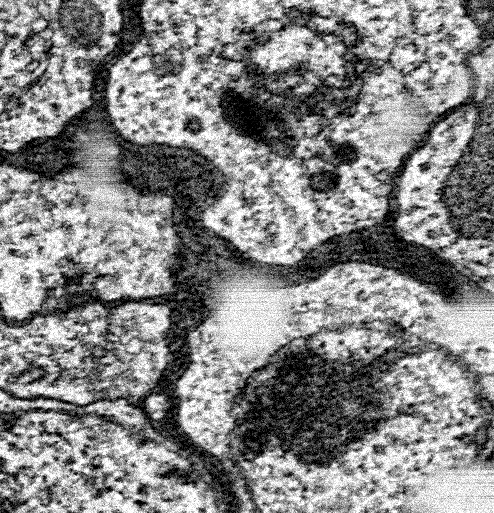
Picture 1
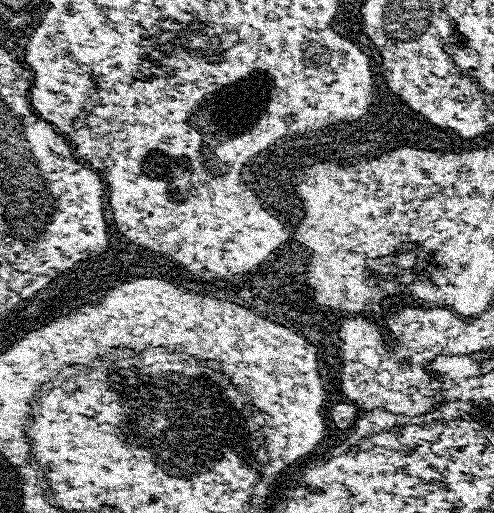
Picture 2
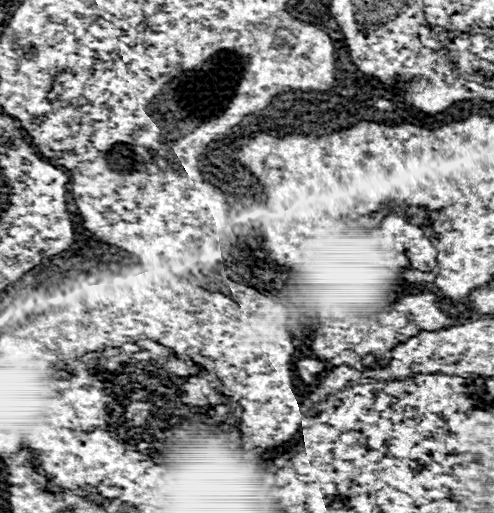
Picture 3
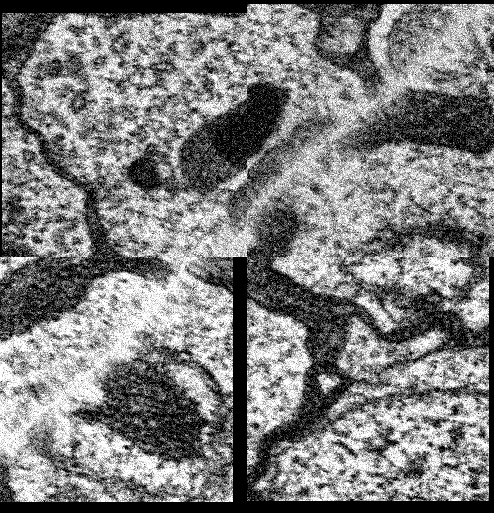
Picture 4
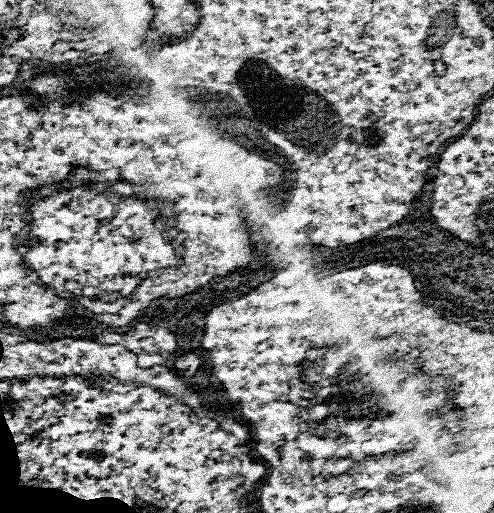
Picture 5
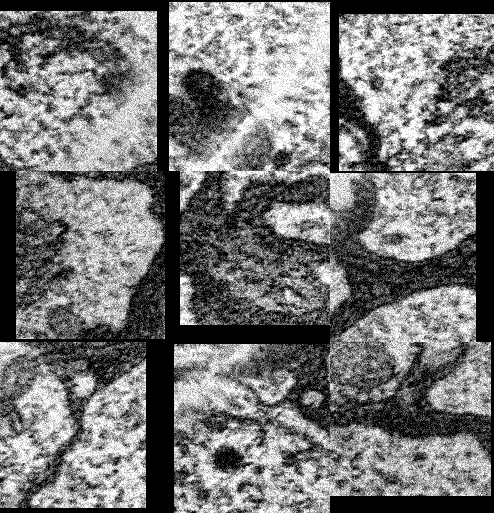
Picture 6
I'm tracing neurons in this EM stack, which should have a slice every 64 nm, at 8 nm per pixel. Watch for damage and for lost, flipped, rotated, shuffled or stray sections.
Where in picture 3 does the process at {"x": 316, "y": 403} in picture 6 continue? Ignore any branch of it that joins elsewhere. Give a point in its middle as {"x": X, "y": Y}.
{"x": 307, "y": 369}

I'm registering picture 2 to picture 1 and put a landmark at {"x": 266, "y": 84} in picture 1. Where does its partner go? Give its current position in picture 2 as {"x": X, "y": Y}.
{"x": 217, "y": 75}

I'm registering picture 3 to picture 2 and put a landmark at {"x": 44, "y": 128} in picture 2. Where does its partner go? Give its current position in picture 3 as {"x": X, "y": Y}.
{"x": 8, "y": 122}

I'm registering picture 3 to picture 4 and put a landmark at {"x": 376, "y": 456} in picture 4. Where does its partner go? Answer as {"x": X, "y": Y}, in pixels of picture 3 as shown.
{"x": 355, "y": 440}

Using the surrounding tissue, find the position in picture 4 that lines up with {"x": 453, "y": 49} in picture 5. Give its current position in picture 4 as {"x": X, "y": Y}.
{"x": 64, "y": 86}

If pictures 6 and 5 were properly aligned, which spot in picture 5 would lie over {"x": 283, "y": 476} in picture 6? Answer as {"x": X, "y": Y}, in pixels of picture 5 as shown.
{"x": 161, "y": 440}

